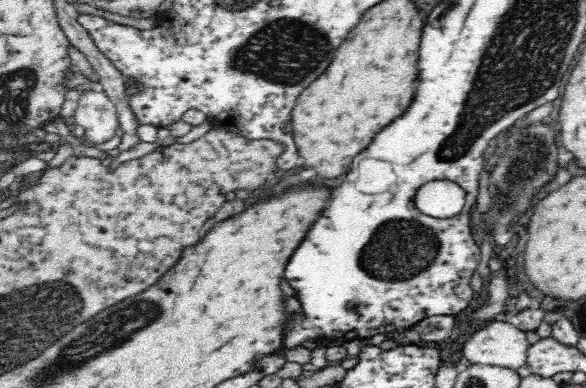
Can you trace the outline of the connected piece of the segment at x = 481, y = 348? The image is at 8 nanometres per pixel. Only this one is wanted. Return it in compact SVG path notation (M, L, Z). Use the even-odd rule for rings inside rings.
M492 320L464 343L461 354L471 363L515 367L526 362L530 342L524 331L506 320Z

